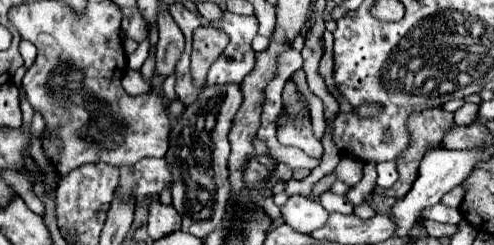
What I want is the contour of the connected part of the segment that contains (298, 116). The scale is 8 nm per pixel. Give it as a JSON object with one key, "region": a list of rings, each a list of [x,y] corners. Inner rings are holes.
{"region":[[[287,81],[285,91],[283,91],[283,99],[285,99],[287,107],[285,107],[285,115],[283,115],[283,125],[277,131],[279,143],[295,145],[295,147],[303,149],[309,157],[321,161],[323,145],[311,133],[311,119],[303,111],[303,105],[297,97],[297,89],[295,89],[293,81]]]}

